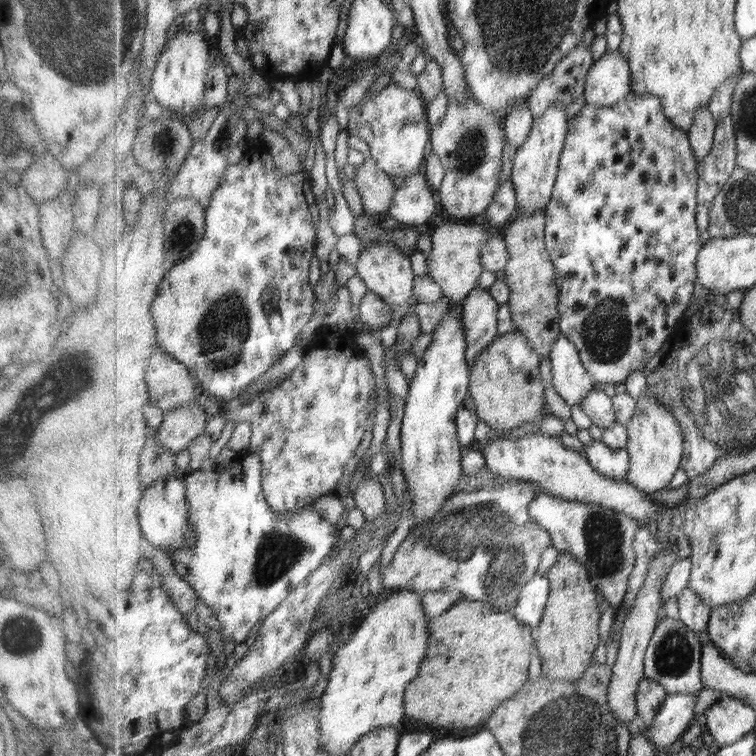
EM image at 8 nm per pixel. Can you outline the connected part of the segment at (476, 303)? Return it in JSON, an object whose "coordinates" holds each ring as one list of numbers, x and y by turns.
{"coordinates":[[477,288,461,305,462,325,464,326,467,341,466,361,470,364,472,372,472,366,475,364,478,355,498,337,497,310,499,310,501,304,493,299,493,295,489,293,489,288,484,290]]}

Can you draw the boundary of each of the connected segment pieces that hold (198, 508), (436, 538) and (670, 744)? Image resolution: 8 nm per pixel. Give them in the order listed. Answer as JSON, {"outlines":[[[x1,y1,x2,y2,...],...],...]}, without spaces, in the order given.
{"outlines":[[[247,449,238,453,241,462,233,463,229,472,223,469,216,469,215,471,204,471,200,468,191,472,186,476,187,496,190,504,190,519,196,532,196,544,186,544,180,550,173,554,169,554,174,560,175,571,179,576,183,577,196,590,198,597,217,615,221,621,221,635,224,640,233,640,235,644,239,645,245,643,247,636,251,635,253,626,262,626,265,624,264,620,281,606,281,603,298,587,301,586,337,549,337,528,335,525,329,524,327,520,321,517,321,513,317,513,315,506,308,504,301,512,292,514,292,512,276,512,276,509,268,503,262,488,262,471,264,468,261,464,261,457]],[[505,481,500,485,489,485,479,487,470,491,459,491,455,494,455,497,460,498,461,504,458,512,456,510,447,510,447,512,441,512,433,520,426,520,424,524,411,525,411,531,399,545,395,552,393,559,384,572,381,574,381,583,383,590,395,590,399,589,413,589,417,592,460,592,464,599,469,601,489,602,496,606,499,610,513,611,513,608,517,606,521,591,523,587,527,586,531,579,539,572,539,566,541,566,541,556,543,552,552,545,552,536,548,530,545,530,537,521,532,519,529,512,529,505,531,501,538,495,539,489,532,483,526,483,525,481]],[[669,693,653,722,644,727,644,734,654,744,654,753,671,753,679,747,683,732,695,722,695,695]]]}

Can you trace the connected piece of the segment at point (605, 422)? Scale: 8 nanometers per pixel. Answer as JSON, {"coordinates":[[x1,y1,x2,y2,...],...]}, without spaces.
{"coordinates":[[596,387,588,394,581,404,582,410,589,416,591,422,605,430,618,423,614,409,613,397]]}

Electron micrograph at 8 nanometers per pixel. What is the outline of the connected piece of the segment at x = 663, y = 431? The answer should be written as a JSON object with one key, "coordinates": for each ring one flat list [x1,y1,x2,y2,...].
{"coordinates":[[645,391,638,398,636,414,626,425,628,429,626,448,631,456,628,481,648,495,659,492,660,488,667,488,675,478,675,472,681,468,686,443,684,430,672,413,672,408,660,402,654,394]]}

